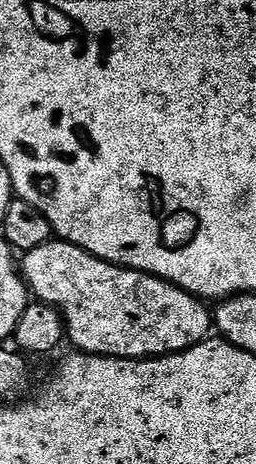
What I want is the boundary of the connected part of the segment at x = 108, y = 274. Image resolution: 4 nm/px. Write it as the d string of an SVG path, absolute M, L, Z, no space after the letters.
M53 239L49 243L45 243L41 247L37 247L33 251L22 254L21 272L23 279L27 283L28 290L32 294L35 293L40 302L44 305L51 305L58 309L63 315L63 323L65 326L65 337L68 342L72 341L74 348L80 353L92 353L93 355L101 355L102 357L164 357L170 353L184 353L189 347L193 347L197 343L208 340L213 333L213 313L206 309L208 306L204 304L200 298L194 297L192 293L186 293L181 287L177 287L173 283L163 281L160 277L154 277L148 273L142 273L136 269L127 269L124 265L114 265L108 261L101 260L100 257L94 257L89 251L85 251L81 247L77 247L68 241Z

